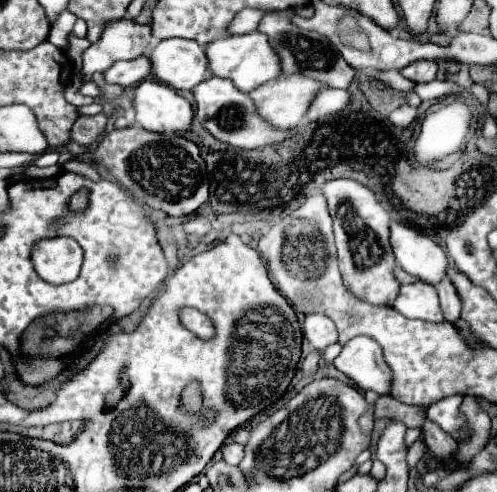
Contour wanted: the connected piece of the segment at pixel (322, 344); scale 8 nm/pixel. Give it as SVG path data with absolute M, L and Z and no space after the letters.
M309 314L305 328L301 328L307 336L309 344L317 350L325 350L329 344L337 342L337 328L333 326L333 320L325 314Z

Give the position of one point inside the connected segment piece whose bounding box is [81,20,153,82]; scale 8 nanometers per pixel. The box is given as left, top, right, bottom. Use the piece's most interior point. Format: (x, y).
(121, 40)

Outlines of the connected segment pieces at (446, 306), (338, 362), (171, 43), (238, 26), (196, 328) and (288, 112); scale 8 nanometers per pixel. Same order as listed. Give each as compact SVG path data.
M449 278L441 280L435 284L437 292L439 292L439 300L441 300L441 310L445 314L445 320L447 322L455 322L459 318L459 312L461 312L461 302L459 302L459 296L453 288L453 284L449 282Z
M351 338L333 364L361 390L375 390L381 396L391 394L391 370L383 360L381 346L373 338Z
M185 38L161 40L151 52L151 64L155 78L175 90L193 90L209 74L205 48Z
M241 10L237 14L237 18L233 18L233 24L227 26L227 34L235 36L235 34L249 34L257 30L257 24L261 20L265 12L261 10Z
M187 308L181 312L181 320L183 324L197 334L199 338L211 338L213 336L213 324L207 316L194 308Z
M291 74L259 86L249 96L255 100L261 118L277 128L293 128L323 88L327 88L323 82L305 78L303 74Z

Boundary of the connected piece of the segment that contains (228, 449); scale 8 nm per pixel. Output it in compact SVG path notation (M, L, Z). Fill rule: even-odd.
M227 442L221 448L221 452L223 452L223 460L232 466L238 466L245 456L245 448L241 444L235 444L235 442Z

